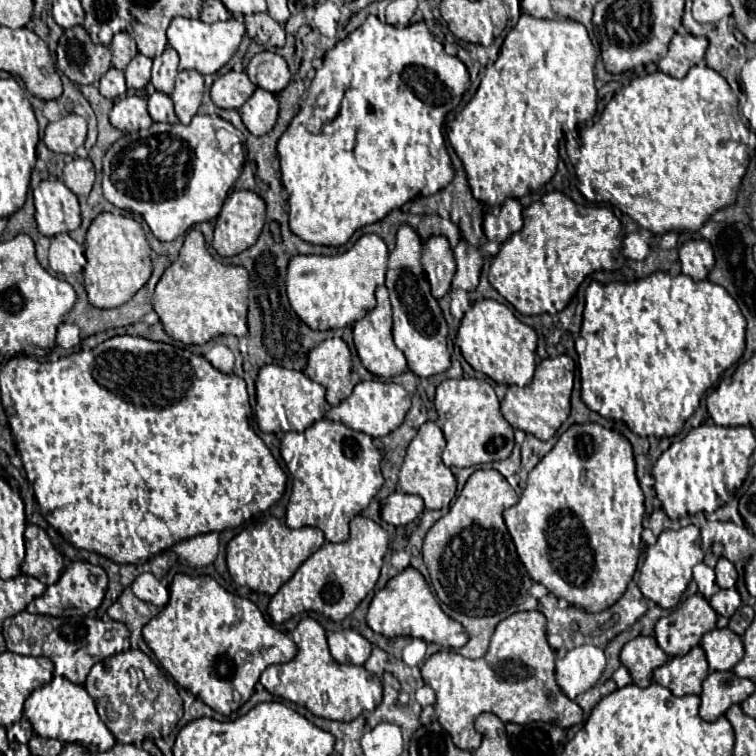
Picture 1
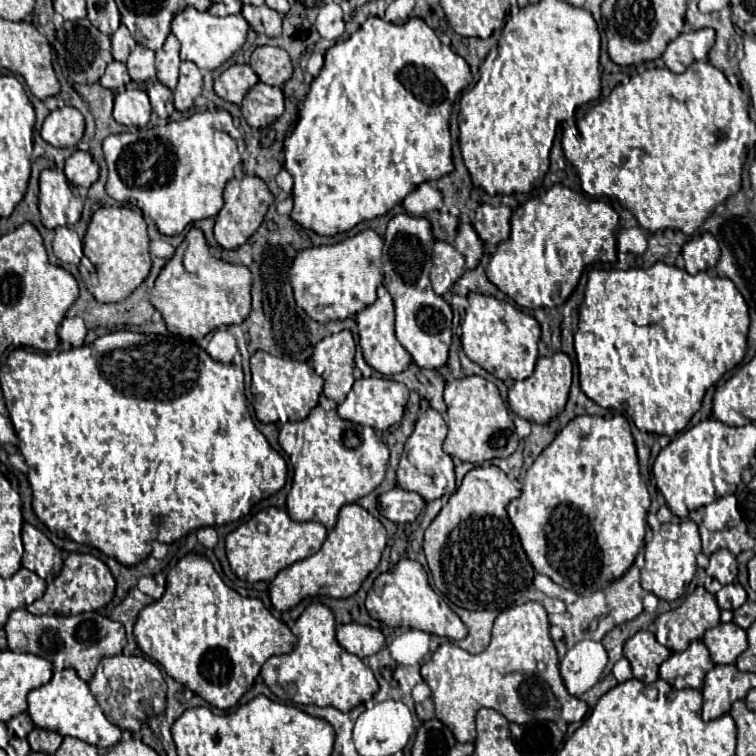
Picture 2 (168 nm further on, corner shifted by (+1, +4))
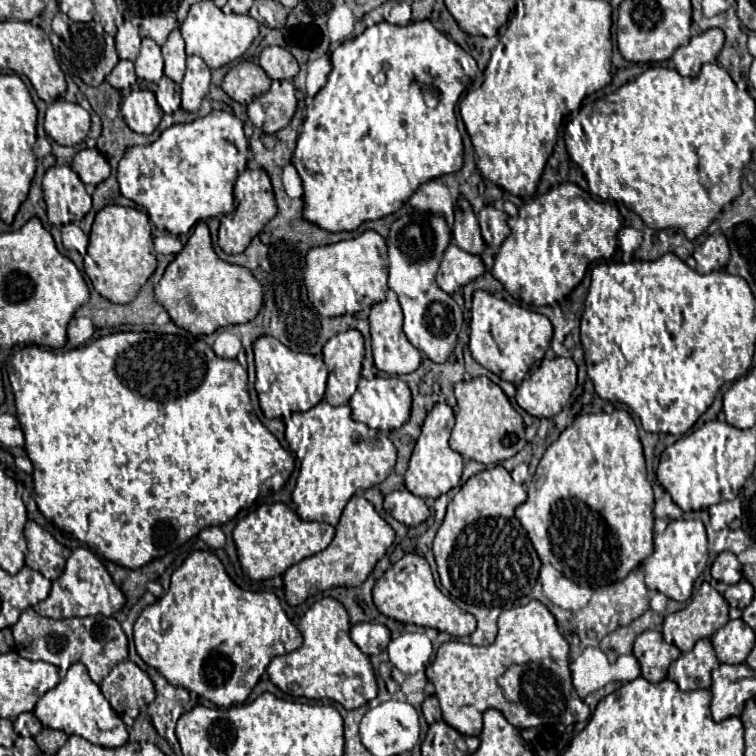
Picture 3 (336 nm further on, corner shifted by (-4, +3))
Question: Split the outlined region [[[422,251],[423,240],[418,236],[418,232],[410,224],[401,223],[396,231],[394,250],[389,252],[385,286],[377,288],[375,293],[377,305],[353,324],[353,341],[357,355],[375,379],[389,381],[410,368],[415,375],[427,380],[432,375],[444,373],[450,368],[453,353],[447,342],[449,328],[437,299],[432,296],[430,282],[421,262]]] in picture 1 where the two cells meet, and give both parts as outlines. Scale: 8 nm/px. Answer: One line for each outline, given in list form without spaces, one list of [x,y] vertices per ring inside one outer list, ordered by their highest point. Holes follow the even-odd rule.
[[[401,223],[395,235],[394,250],[389,252],[385,287],[393,309],[392,334],[394,344],[406,356],[408,368],[423,380],[444,373],[450,368],[452,351],[449,350],[448,324],[440,305],[432,296],[430,282],[421,262],[423,240],[410,224]]]
[[[385,286],[377,288],[375,299],[376,307],[353,324],[353,341],[357,355],[365,369],[370,371],[375,379],[389,381],[390,378],[404,373],[408,368],[408,362],[406,362],[404,353],[394,344],[392,334],[393,309],[391,309],[391,301]]]

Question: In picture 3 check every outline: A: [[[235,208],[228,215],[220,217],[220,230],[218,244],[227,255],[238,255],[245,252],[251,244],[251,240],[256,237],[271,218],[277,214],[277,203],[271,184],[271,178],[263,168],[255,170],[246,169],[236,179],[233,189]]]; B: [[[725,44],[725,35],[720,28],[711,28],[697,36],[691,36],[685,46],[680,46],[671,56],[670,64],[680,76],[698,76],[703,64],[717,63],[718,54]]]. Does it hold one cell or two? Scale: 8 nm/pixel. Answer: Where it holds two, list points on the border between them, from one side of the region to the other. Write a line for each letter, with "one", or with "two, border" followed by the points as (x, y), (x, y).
A: one
B: one

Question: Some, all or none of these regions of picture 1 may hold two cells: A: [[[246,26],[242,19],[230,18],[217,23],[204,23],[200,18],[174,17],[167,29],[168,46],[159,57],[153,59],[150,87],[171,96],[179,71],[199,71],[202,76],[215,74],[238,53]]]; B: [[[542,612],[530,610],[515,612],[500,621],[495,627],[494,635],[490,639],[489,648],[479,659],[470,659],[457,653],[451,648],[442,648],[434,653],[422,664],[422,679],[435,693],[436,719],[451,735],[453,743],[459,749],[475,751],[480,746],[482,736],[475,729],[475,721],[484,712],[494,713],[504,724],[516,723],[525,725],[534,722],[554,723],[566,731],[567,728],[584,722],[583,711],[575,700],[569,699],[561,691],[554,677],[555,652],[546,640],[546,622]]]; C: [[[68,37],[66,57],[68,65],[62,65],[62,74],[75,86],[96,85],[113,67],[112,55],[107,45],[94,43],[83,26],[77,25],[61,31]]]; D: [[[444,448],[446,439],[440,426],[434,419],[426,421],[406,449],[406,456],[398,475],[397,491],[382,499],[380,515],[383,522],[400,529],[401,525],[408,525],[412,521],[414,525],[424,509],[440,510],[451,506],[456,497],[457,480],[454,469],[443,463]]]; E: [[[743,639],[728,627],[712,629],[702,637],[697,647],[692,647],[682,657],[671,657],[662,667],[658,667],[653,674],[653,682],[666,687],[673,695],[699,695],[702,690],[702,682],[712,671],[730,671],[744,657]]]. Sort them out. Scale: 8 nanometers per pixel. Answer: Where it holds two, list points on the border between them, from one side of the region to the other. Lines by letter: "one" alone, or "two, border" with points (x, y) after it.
A: two, border (169, 45), (178, 55), (179, 70)
B: one
C: one
D: two, border (398, 489), (403, 492), (416, 494), (423, 501), (425, 508)
E: two, border (700, 644), (705, 658), (710, 671)

